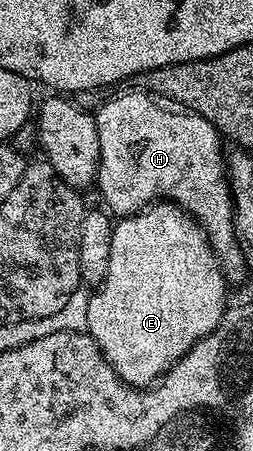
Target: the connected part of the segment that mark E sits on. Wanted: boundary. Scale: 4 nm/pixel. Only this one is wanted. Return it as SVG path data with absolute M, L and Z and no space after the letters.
M156 200L143 210L139 210L135 214L129 214L120 217L113 225L113 245L109 252L109 268L105 272L105 280L92 293L89 300L89 320L87 321L86 333L91 335L92 340L101 348L101 352L105 356L105 360L115 370L115 375L122 380L128 382L129 385L136 388L146 388L159 381L171 365L177 360L181 360L189 352L189 348L193 348L193 344L197 344L205 336L209 336L209 332L213 332L213 328L217 328L217 324L221 320L224 310L228 309L227 289L229 283L223 277L223 270L219 266L219 261L215 258L215 253L211 251L209 240L205 236L198 222L186 214L179 206L170 200Z

